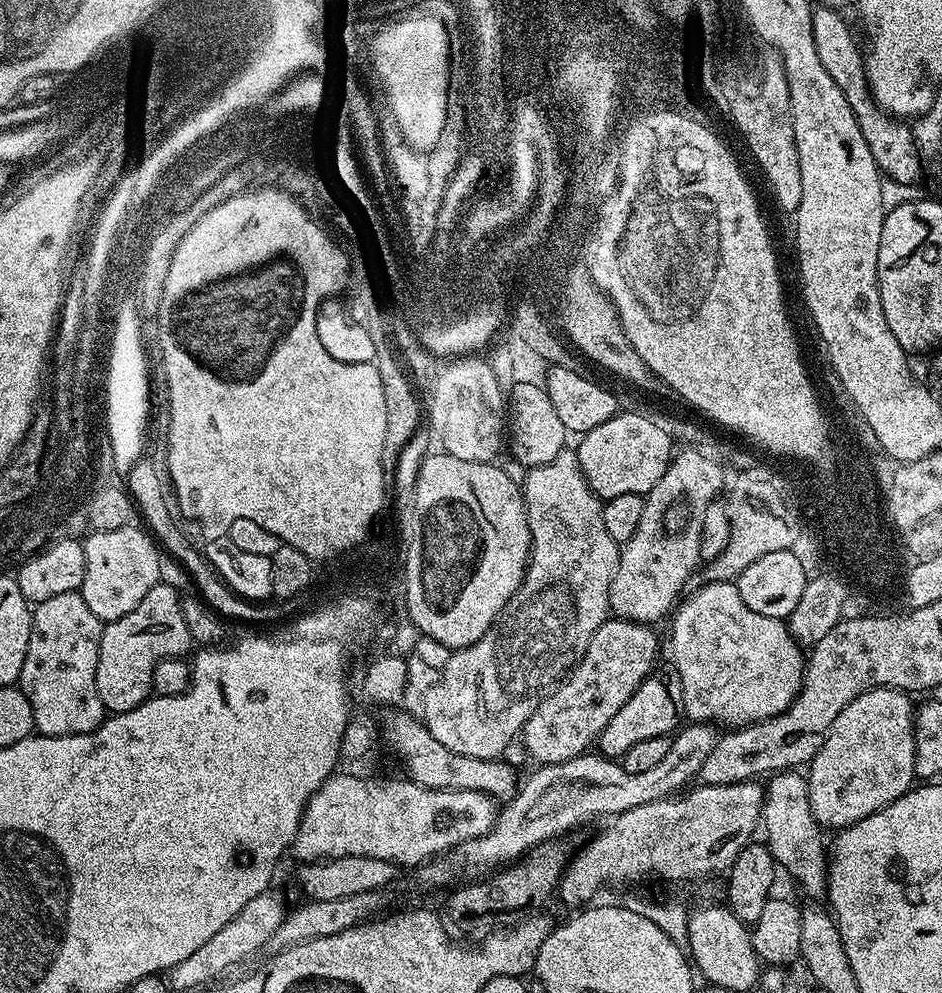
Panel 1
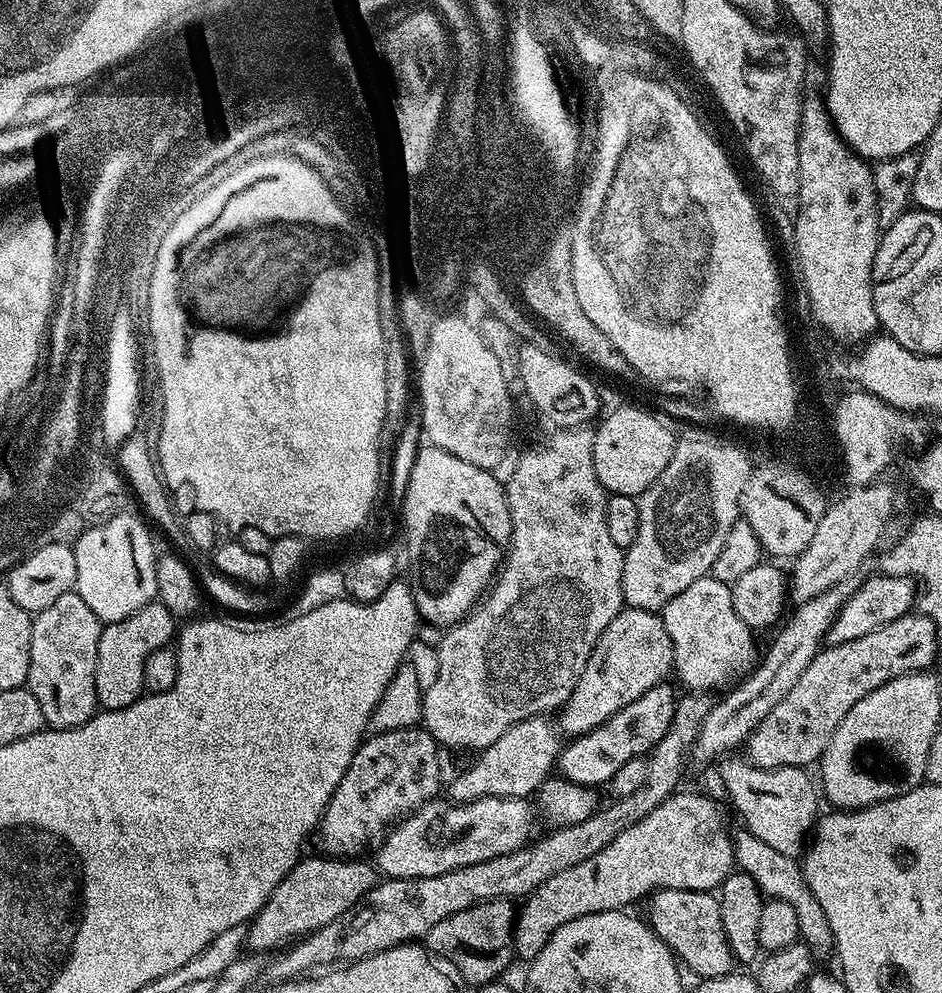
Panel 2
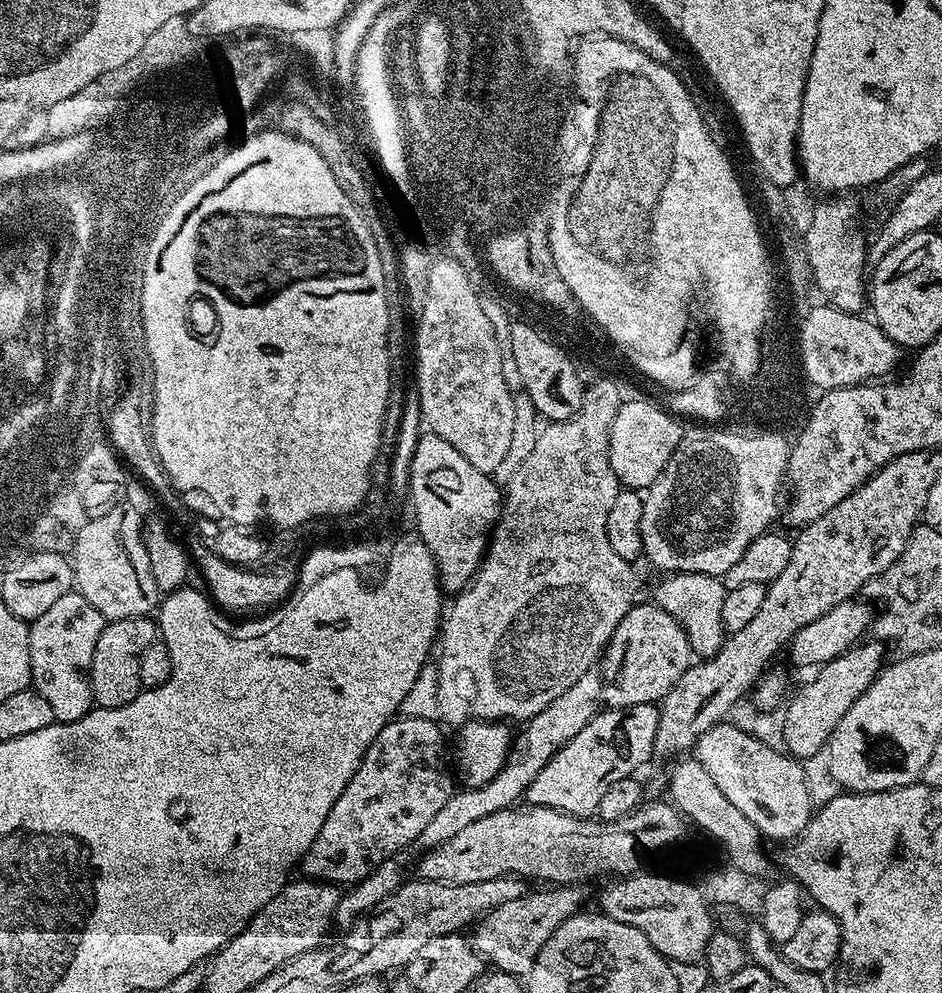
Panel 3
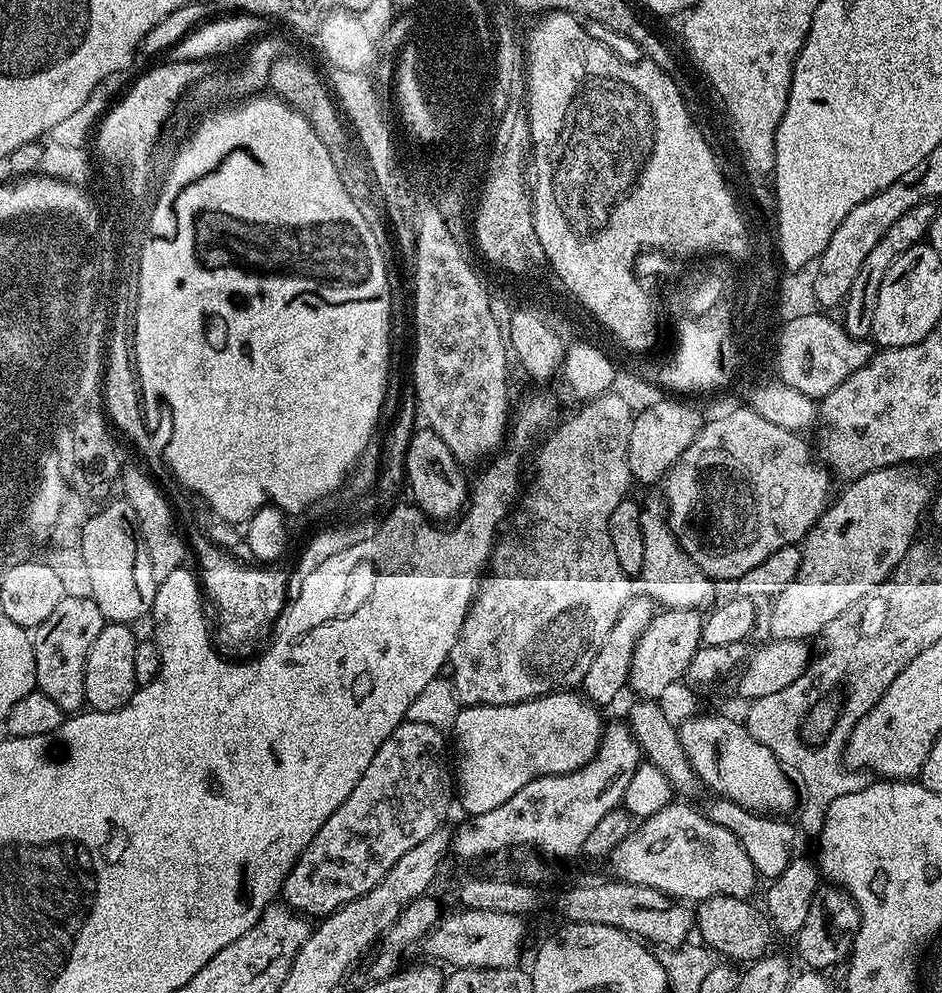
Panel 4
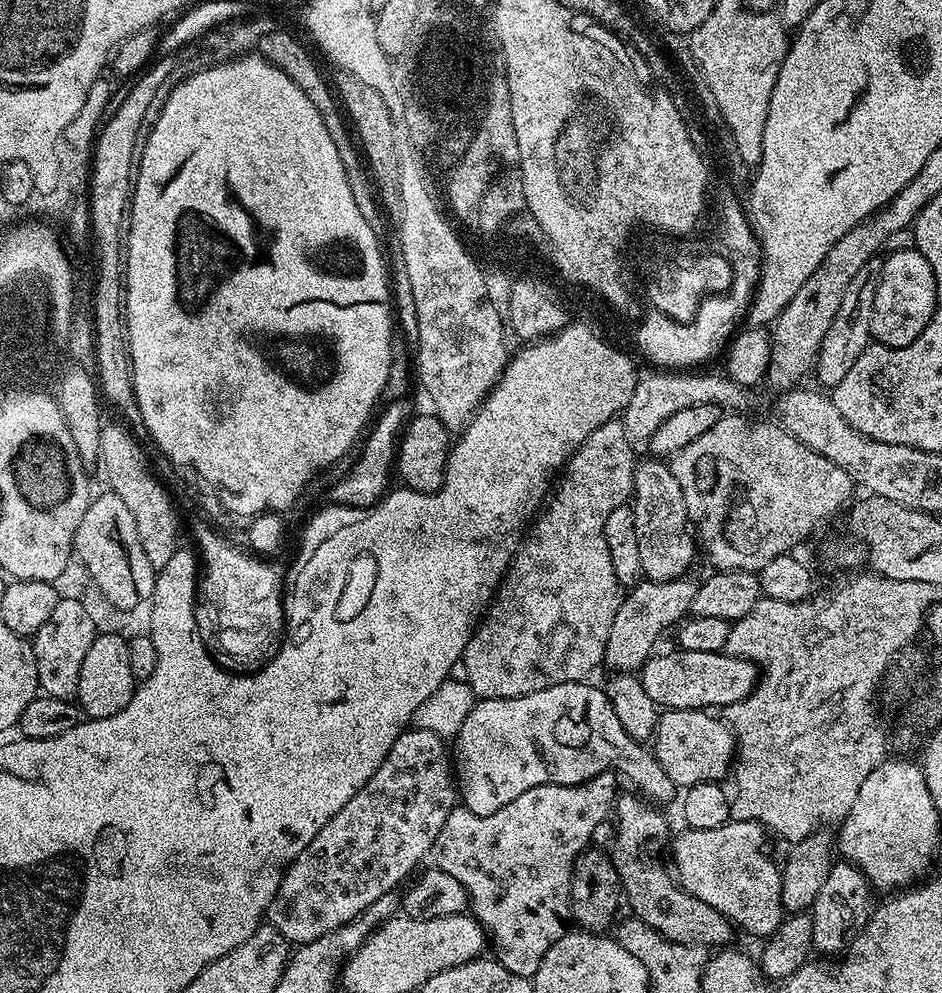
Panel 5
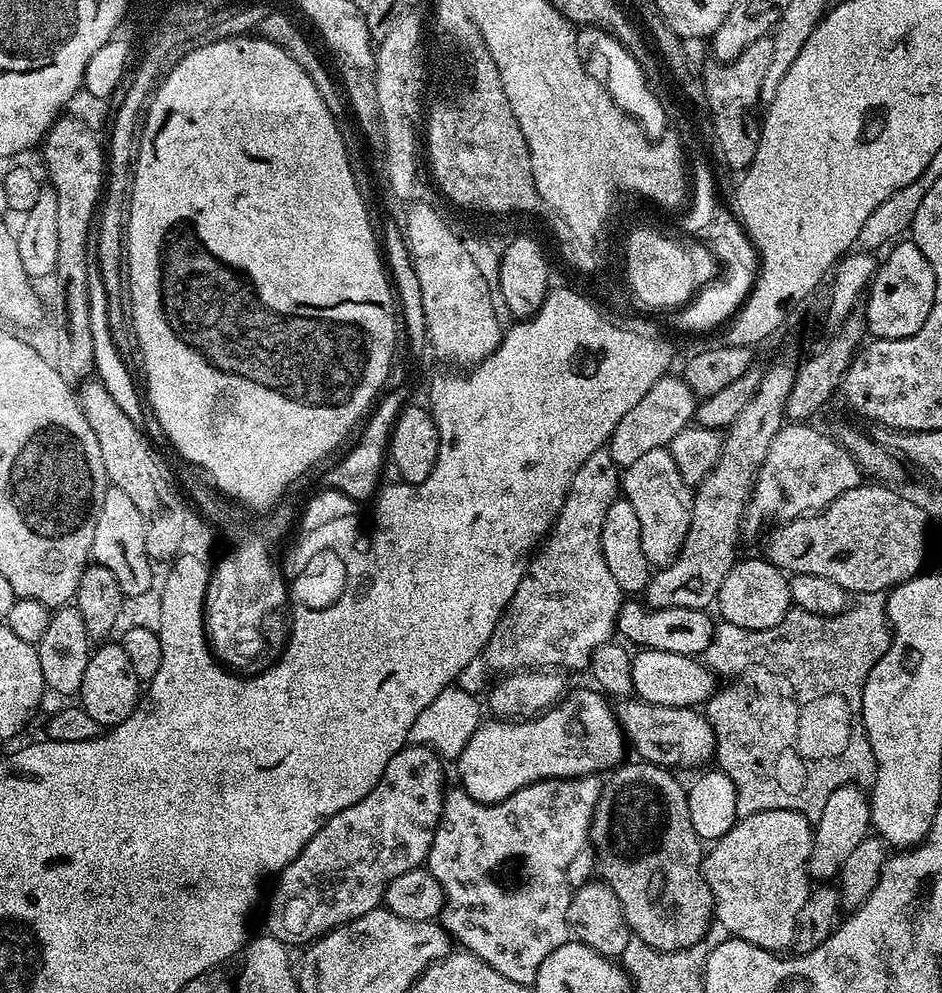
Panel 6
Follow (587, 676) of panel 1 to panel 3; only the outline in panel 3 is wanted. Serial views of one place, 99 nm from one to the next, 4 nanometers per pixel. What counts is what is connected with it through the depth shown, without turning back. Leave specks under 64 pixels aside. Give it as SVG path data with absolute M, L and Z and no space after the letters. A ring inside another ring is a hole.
M654 602L637 603L618 622L602 653L603 703L608 708L629 708L635 704L656 704L691 667L692 651L680 624Z

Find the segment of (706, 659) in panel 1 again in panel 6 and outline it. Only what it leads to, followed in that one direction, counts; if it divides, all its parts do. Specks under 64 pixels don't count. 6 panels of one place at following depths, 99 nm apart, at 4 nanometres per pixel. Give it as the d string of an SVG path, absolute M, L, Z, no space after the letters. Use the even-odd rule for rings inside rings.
M667 448L646 450L638 462L623 469L622 496L630 502L630 506L634 506L634 514L638 514L642 554L646 554L653 569L665 568L678 558L683 539L690 530L693 493Z

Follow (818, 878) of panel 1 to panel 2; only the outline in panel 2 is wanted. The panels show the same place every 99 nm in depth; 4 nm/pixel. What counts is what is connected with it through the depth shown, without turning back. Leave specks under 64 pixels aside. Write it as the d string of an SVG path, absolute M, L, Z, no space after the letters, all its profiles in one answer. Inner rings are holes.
M744 758L727 760L723 761L725 764L720 776L724 779L724 788L728 791L733 806L744 815L744 820L748 823L745 824L747 831L762 838L768 846L774 846L774 850L795 857L805 847L806 837L813 831L818 819L818 792L813 779L811 782L803 767L757 768Z

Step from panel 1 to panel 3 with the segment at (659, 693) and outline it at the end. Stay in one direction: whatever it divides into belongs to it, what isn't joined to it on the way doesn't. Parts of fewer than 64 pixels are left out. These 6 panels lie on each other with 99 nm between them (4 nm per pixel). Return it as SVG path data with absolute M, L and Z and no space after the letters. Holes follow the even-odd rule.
M635 704L629 708L608 708L597 712L590 722L586 722L586 726L582 726L582 730L578 730L578 734L574 734L574 738L570 738L570 742L566 742L566 746L556 751L554 758L550 758L550 762L546 762L542 770L538 770L538 778L530 782L523 799L538 808L557 808L568 816L591 817L609 786L614 782L622 782L622 778L639 773L639 768L648 759L653 759L659 717L660 710L656 704Z

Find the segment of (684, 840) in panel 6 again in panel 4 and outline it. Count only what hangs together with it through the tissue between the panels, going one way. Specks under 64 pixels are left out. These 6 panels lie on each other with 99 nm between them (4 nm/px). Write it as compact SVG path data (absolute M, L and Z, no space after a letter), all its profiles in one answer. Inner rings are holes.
M715 896L695 905L695 931L700 931L699 939L713 953L721 952L732 960L751 962L760 960L771 949L768 947L772 944L774 929L767 915L759 907L756 909L748 903L752 902L738 896Z

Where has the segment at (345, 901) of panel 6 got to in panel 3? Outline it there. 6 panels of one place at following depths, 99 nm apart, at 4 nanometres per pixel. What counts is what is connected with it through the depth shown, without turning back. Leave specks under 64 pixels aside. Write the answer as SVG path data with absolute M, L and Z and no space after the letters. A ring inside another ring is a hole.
M406 715L393 718L389 720L386 726L382 726L378 738L374 738L374 742L370 742L370 746L366 750L366 754L362 758L358 770L354 774L354 778L350 778L350 782L346 786L346 790L342 790L338 802L334 802L330 814L326 814L326 822L322 822L322 830L318 830L318 838L314 838L314 842L310 842L310 850L306 850L306 854L302 857L298 865L299 871L304 871L301 873L307 879L318 880L322 884L351 886L359 882L362 878L366 878L366 874L370 874L376 865L400 854L396 852L402 851L407 844L409 846L415 845L418 834L422 834L422 830L426 830L426 822L430 822L430 818L434 818L434 814L438 814L438 810L442 810L442 806L446 806L446 802L452 797L454 791L454 785L452 785L454 776L450 771L449 757L447 755L444 757L444 736L440 733L439 727L441 728L441 725L436 720L427 720L426 718Z

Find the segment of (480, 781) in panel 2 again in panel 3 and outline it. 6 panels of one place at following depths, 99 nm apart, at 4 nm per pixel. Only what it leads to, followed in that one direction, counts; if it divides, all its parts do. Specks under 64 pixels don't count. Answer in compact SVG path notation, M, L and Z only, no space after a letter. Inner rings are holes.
M596 670L582 674L582 678L578 678L578 682L570 686L570 690L566 690L566 694L554 698L554 702L550 702L546 710L531 716L521 727L524 729L518 734L515 733L504 765L494 778L477 788L465 787L462 792L453 791L446 806L442 806L442 810L438 810L438 814L434 814L430 822L426 822L426 830L418 834L415 847L420 850L436 848L452 838L454 834L458 834L458 830L478 822L478 818L486 818L486 814L494 814L503 808L513 807L523 797L530 782L538 778L538 770L542 770L542 766L546 766L546 762L554 758L556 751L566 746L566 742L570 742L570 738L574 738L574 734L578 734L578 730L582 730L582 726L586 726L586 722L590 722L597 712L601 711L603 695L603 675Z

